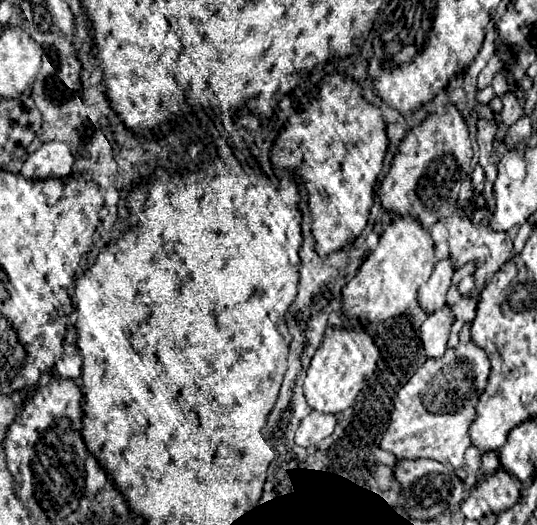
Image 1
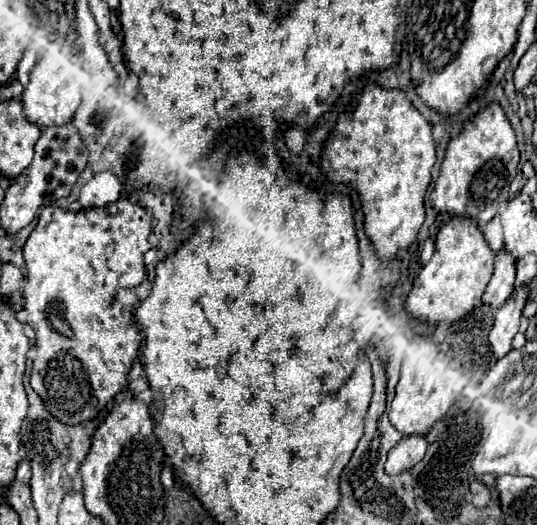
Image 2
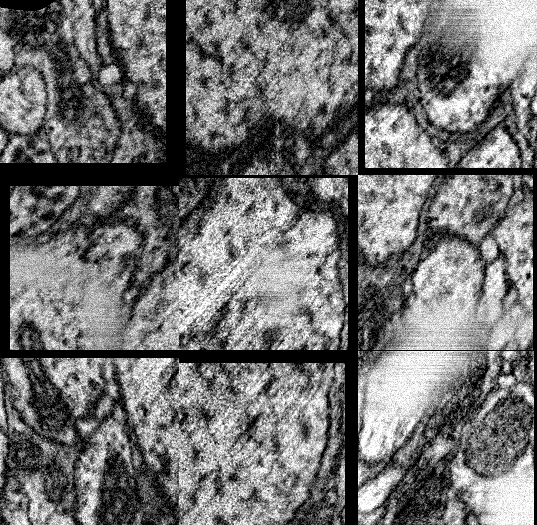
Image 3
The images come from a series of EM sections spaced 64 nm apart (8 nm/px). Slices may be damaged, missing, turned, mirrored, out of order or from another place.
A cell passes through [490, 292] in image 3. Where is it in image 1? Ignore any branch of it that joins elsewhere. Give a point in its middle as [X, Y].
[432, 296]

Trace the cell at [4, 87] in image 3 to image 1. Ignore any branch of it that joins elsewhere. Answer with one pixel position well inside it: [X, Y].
[11, 69]

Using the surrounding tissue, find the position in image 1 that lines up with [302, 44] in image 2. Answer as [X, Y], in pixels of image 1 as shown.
[269, 20]

